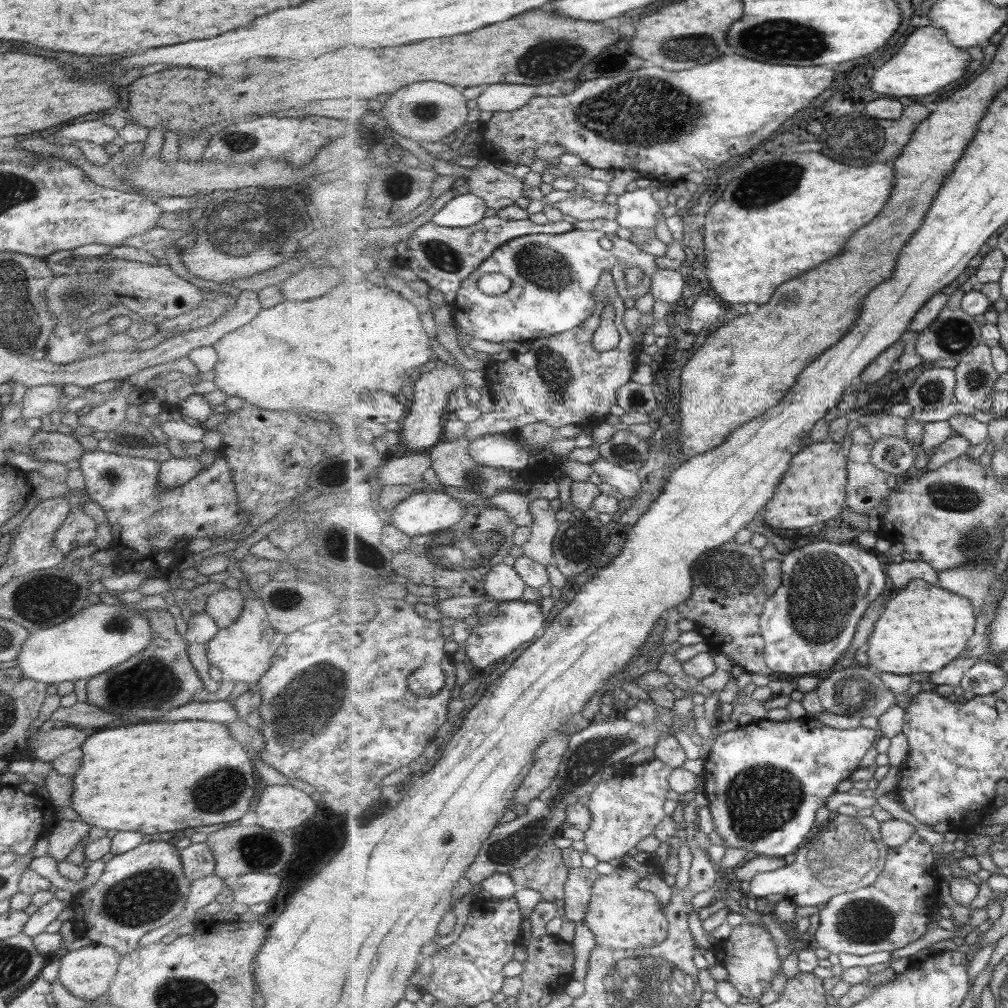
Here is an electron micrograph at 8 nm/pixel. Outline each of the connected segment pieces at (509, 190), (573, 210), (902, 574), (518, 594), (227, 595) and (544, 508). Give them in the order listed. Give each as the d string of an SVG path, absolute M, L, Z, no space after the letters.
M482 160L470 174L472 194L486 200L496 210L516 205L524 197L524 181L504 172L490 160Z
M585 194L556 203L556 209L562 210L566 215L571 215L577 220L618 220L618 216L620 216L618 204L610 205L604 201L597 202L593 198L586 198Z
M906 561L902 563L891 562L888 565L887 575L898 589L906 589L906 586L916 579L924 579L933 585L938 585L940 580L939 570L926 561Z
M502 563L495 566L487 580L487 595L499 602L522 600L526 588L528 583L515 565Z
M224 586L207 598L205 611L216 621L220 630L223 630L234 624L241 615L244 605L245 597L240 589Z
M540 498L532 504L534 512L533 535L530 542L523 546L524 554L548 566L556 562L555 542L562 521L558 520L558 511L552 508L552 500Z

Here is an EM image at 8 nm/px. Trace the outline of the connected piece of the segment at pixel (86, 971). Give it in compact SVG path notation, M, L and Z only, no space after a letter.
M90 944L76 950L68 950L68 953L59 960L60 974L57 979L70 994L89 1002L96 1001L109 989L116 977L120 960L121 954L118 954L116 949L100 944Z

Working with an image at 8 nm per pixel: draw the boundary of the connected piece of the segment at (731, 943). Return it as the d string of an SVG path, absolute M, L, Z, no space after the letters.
M744 921L733 928L728 940L722 940L716 945L716 950L725 952L724 966L729 968L730 982L740 990L746 1001L759 1000L768 988L774 986L774 980L782 973L780 946L776 944L769 929Z

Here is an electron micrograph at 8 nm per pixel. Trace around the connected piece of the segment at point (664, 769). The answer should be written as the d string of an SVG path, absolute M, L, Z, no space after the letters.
M655 757L641 765L623 765L615 769L611 779L600 782L588 801L594 821L585 834L587 852L602 862L612 862L633 854L642 842L653 836L658 824L666 818L666 802L673 790L670 777L674 772L672 766Z

